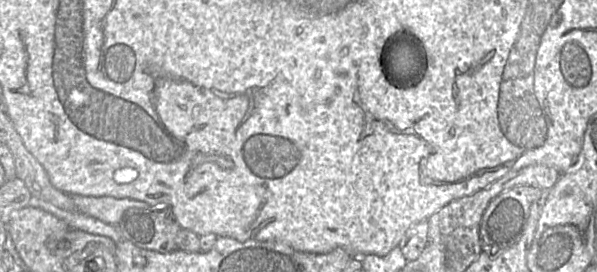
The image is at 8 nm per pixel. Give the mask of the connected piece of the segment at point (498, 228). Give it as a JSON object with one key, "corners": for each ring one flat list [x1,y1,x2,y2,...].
{"corners":[[527,185,512,187,495,198,486,207,480,223,480,239,482,251,489,256,498,256,521,237,533,202,542,202,546,191]]}

